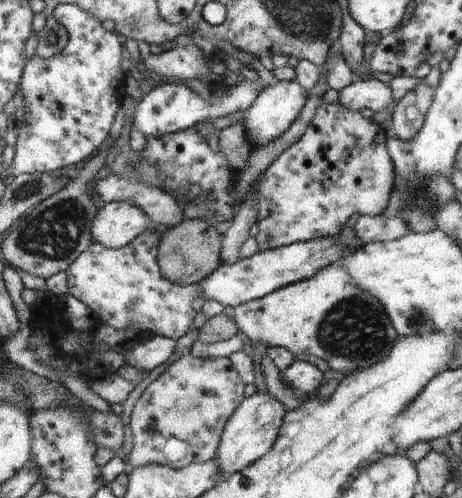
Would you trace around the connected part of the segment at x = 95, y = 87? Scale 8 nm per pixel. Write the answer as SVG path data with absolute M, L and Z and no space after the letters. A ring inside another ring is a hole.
M61 3L55 17L70 35L63 52L52 58L33 56L20 83L24 121L17 125L13 167L7 175L52 172L92 156L110 132L124 96L124 72L120 68L122 46L118 38L75 4Z

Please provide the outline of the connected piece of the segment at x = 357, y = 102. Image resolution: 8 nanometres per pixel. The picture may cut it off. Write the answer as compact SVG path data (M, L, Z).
M373 77L352 81L338 92L338 98L340 106L348 110L370 108L375 113L390 112L391 116L396 106L390 84Z

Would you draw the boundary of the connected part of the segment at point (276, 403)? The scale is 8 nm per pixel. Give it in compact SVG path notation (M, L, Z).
M256 391L250 398L245 398L238 410L231 416L230 421L226 424L226 430L222 434L220 451L215 457L221 470L218 482L228 480L236 472L240 472L244 468L248 468L250 464L254 464L256 460L262 459L274 446L275 440L279 438L286 414L287 410L284 409L284 405L281 405L281 402L269 393Z

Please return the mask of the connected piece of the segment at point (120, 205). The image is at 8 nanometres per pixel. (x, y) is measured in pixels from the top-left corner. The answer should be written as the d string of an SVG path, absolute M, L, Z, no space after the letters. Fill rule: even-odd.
M112 201L98 210L92 238L106 248L119 249L132 243L150 222L143 209L132 202Z

